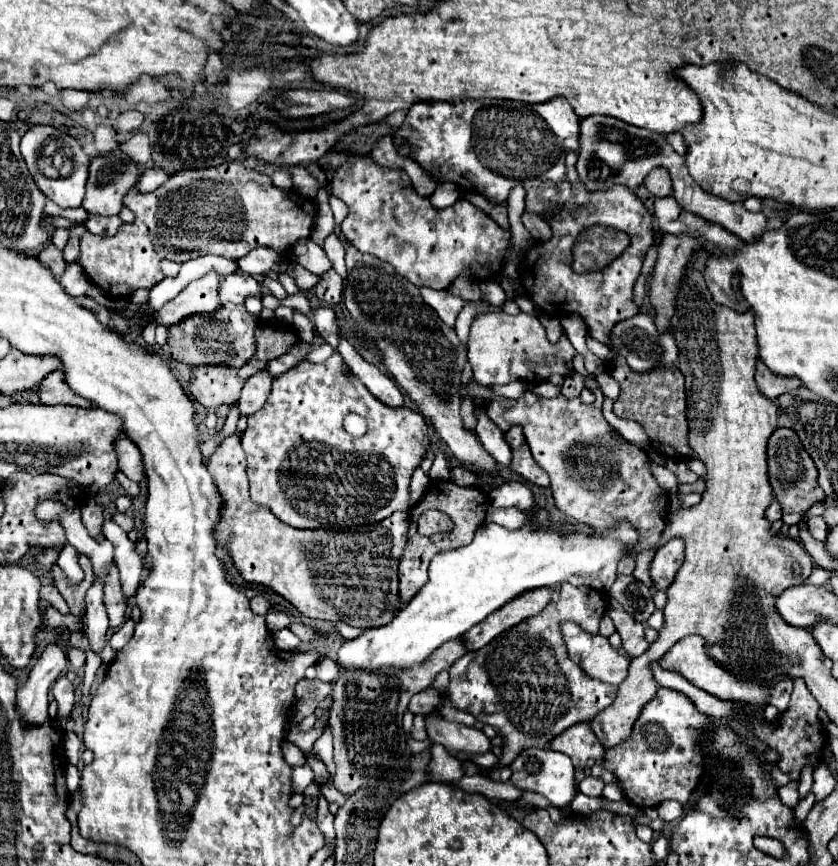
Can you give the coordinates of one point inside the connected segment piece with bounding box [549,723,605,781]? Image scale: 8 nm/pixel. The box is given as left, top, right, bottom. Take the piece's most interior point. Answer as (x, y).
(579, 742)

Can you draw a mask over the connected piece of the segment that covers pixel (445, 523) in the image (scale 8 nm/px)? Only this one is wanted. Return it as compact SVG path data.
M427 511L417 521L418 532L421 535L431 536L436 533L447 533L453 529L453 521L439 511Z

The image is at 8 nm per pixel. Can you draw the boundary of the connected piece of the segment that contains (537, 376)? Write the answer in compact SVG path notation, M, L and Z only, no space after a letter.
M503 311L479 313L473 319L469 333L469 363L479 385L505 385L515 379L523 381L547 381L551 373L571 375L575 349L567 337L561 337L557 343L549 343L545 337L545 327L539 323L537 315L519 313L511 317Z

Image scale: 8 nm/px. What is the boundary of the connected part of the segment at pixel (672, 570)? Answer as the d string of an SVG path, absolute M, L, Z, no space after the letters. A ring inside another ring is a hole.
M681 537L669 539L663 547L657 549L651 561L651 577L653 577L655 589L665 591L673 583L677 571L683 565L683 559L685 559L685 545Z

